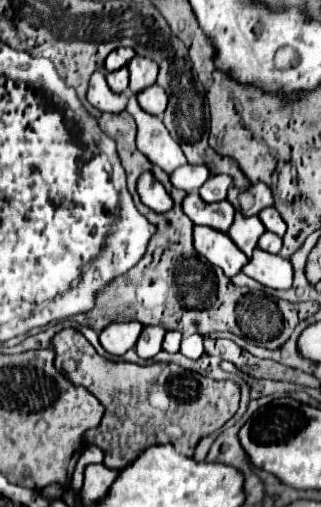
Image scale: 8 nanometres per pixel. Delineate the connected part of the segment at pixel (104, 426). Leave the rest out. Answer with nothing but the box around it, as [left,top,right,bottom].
[53,328,241,470]

